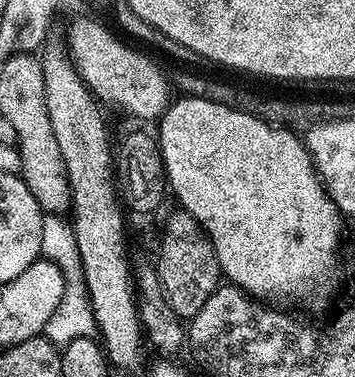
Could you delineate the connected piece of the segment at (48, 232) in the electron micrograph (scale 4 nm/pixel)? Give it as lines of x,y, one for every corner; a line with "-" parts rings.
45,215
42,222
42,246
40,250
45,259
55,261
57,266
64,271
64,297
58,310
54,310
54,314
50,314
50,322
46,329
47,339
57,346
63,346
74,342
74,338
95,337
98,329
92,313
92,303
88,297
88,287
84,281
84,267
78,254
78,242
71,223
63,215

